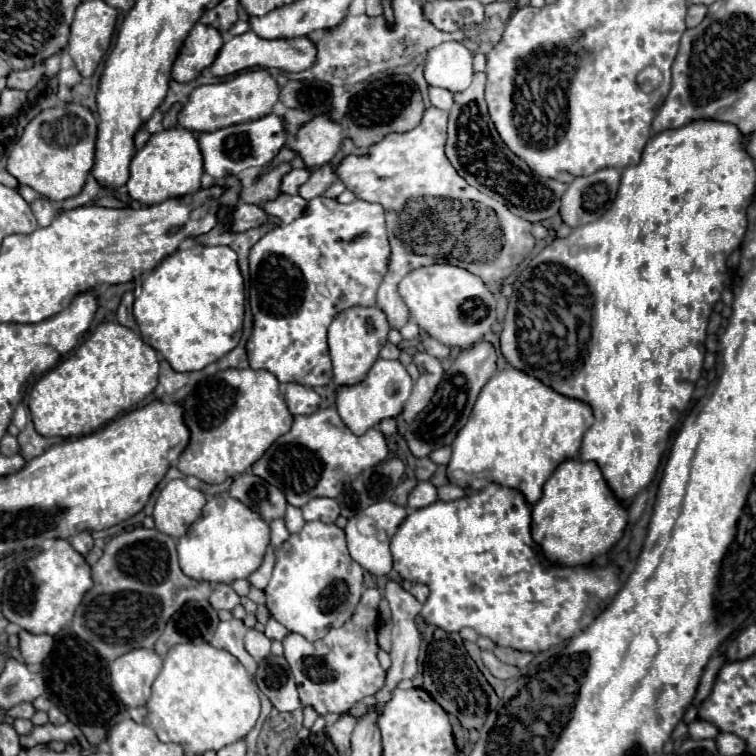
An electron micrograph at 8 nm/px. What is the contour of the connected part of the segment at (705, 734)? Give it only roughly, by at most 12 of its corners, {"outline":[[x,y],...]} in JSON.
{"outline":[[696,719],[688,725],[692,739],[714,739],[720,733],[710,721]]}

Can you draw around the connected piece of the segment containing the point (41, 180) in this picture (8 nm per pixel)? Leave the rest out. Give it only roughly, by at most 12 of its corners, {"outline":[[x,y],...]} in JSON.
{"outline":[[80,103],[26,125],[8,173],[50,201],[82,191],[98,119]]}

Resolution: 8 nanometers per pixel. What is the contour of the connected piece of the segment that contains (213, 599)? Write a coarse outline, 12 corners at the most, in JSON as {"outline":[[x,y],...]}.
{"outline":[[218,583],[208,601],[218,609],[234,609],[240,597]]}

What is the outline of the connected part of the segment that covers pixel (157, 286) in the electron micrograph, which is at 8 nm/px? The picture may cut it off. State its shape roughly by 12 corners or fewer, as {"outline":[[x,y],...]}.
{"outline":[[230,247],[166,257],[142,283],[142,341],[200,371],[242,335]]}

